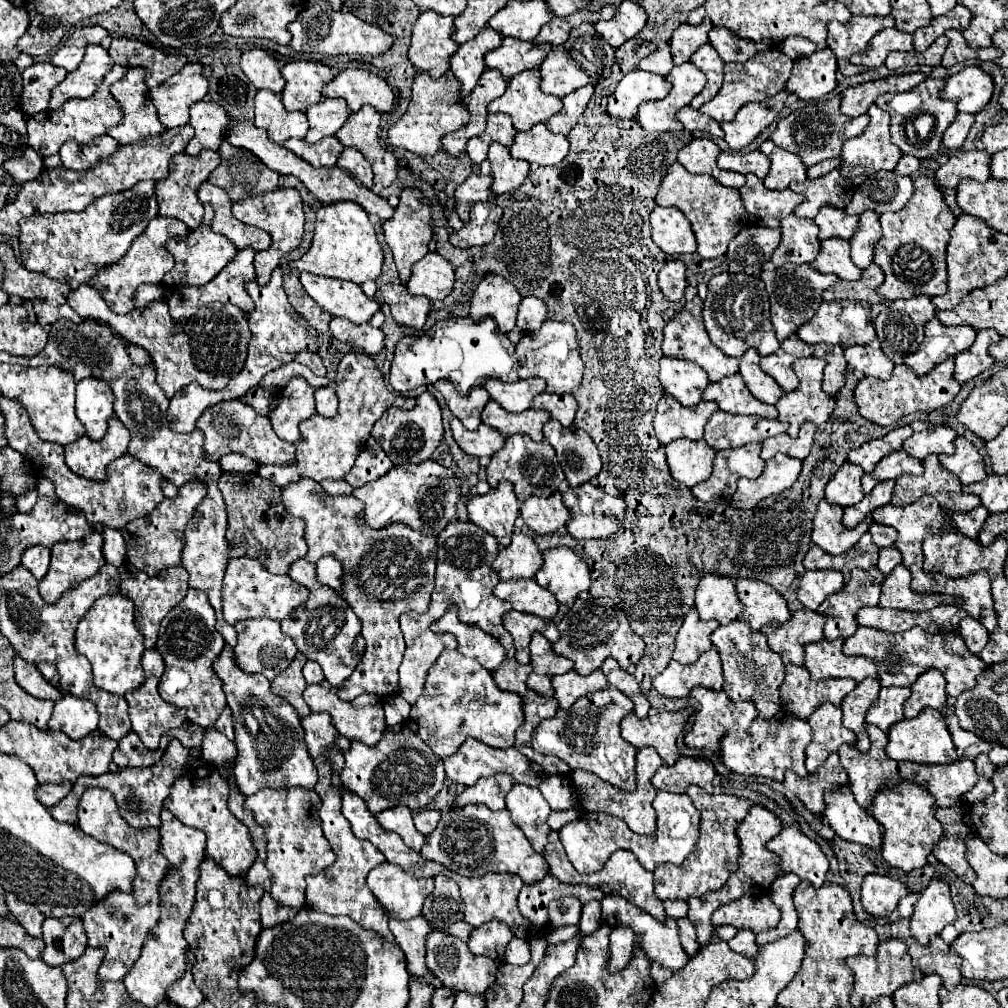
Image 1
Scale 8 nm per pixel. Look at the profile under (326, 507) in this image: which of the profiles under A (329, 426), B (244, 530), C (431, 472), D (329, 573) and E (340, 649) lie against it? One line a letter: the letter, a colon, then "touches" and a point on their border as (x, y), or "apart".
A: touches (300, 479)
B: touches (296, 516)
C: touches (389, 524)
D: touches (340, 564)
E: touches (353, 611)

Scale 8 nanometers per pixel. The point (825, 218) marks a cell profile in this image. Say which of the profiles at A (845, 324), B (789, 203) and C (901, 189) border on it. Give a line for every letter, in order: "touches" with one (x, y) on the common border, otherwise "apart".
A: apart
B: apart
C: touches (849, 214)

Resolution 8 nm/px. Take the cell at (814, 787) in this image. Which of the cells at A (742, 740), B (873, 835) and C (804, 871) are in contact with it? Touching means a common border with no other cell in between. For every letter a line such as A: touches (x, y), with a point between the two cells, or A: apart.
A: touches (795, 773)
B: touches (827, 792)
C: apart

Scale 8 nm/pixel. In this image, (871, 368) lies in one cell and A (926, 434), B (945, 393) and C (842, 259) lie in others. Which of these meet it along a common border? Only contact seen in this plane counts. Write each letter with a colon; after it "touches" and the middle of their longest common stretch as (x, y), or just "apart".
A: apart
B: touches (880, 378)
C: apart

